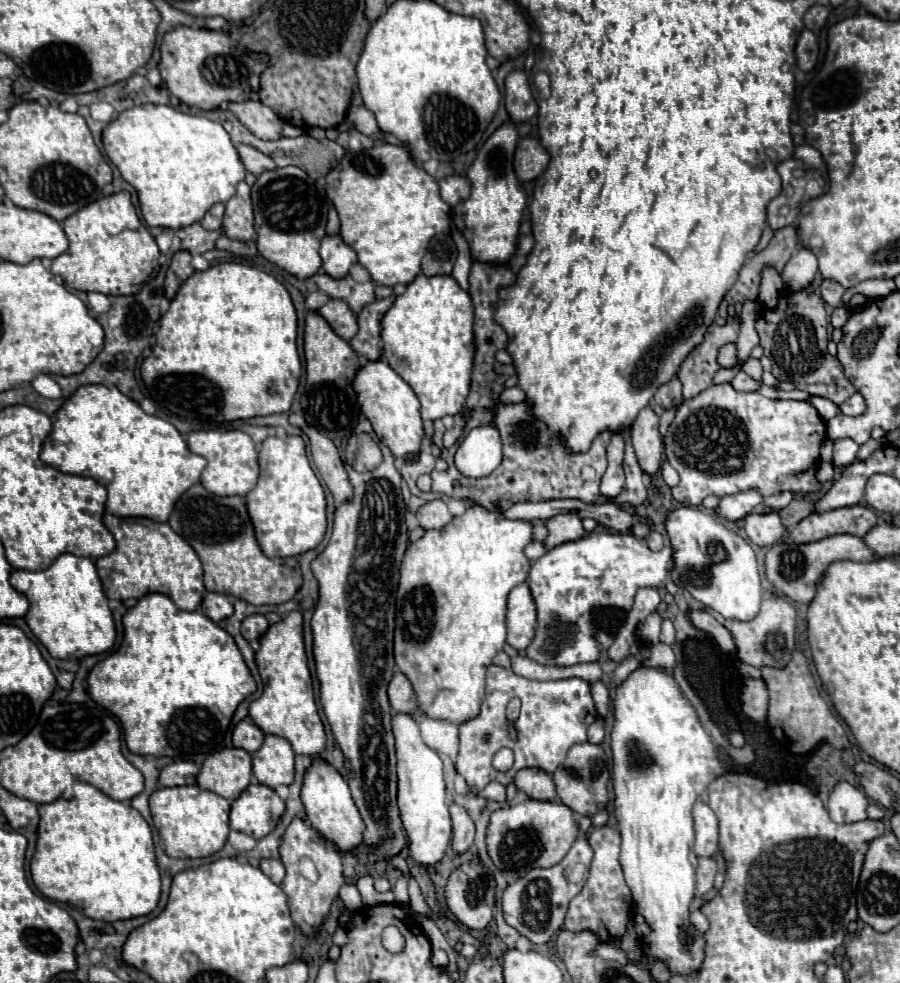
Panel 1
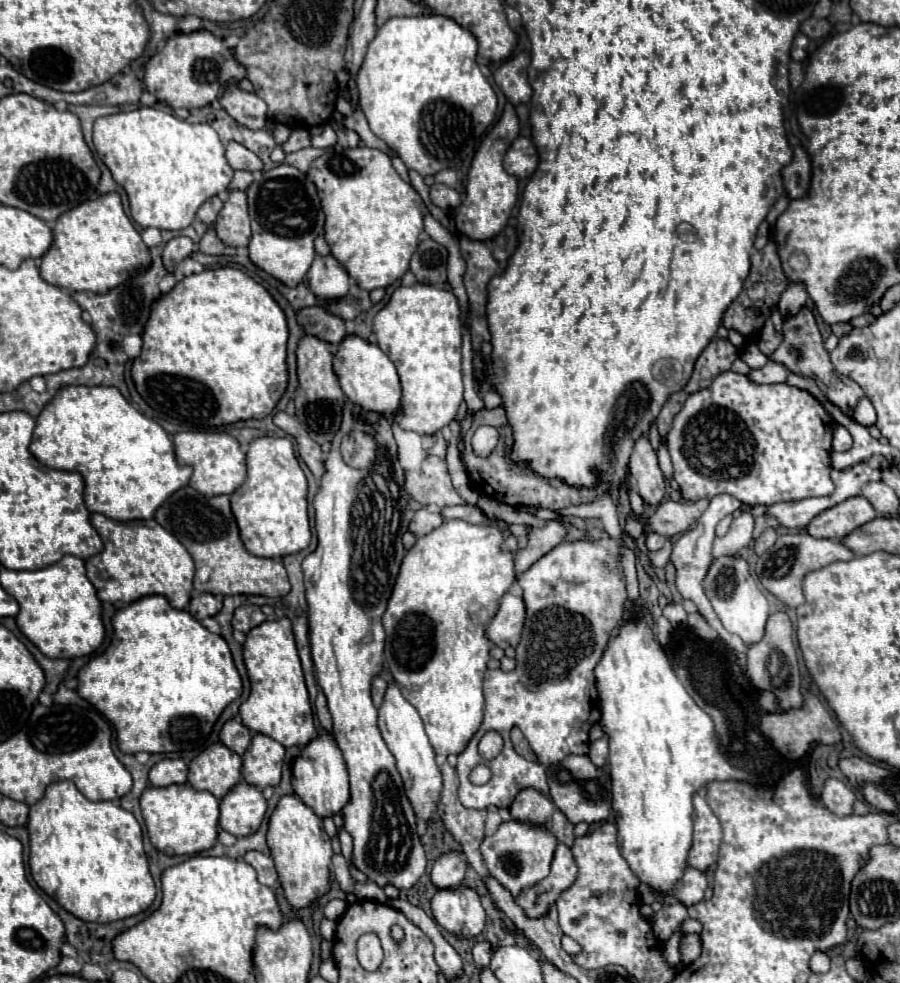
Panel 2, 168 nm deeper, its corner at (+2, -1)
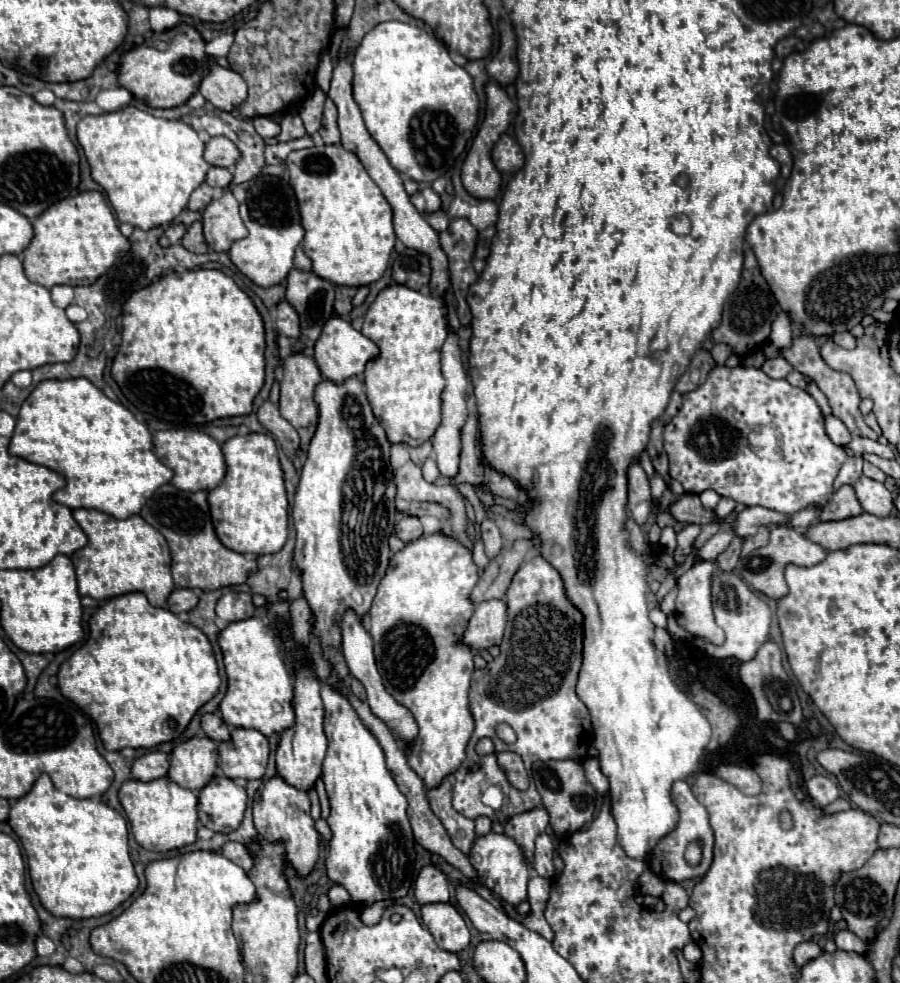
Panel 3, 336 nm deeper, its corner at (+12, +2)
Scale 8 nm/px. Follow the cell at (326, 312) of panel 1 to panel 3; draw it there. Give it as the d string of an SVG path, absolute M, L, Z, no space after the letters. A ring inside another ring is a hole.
M280 302L280 304L278 304L276 332L278 332L280 336L288 336L288 338L298 338L298 334L300 334L298 312L296 312L288 302Z

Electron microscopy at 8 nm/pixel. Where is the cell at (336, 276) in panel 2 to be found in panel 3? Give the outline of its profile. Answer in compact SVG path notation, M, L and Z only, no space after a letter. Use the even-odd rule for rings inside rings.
M292 270L288 274L288 286L286 286L286 302L292 304L300 316L300 336L296 340L296 344L292 346L292 352L306 352L308 348L312 348L312 344L318 340L322 326L326 324L326 320L334 314L334 284L326 282L322 278L318 278L314 272L300 272L300 270Z

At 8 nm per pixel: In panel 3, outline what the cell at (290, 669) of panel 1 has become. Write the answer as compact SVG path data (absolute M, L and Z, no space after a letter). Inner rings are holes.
M246 618L230 622L218 632L218 644L224 654L224 668L228 678L226 694L220 702L222 720L228 726L254 728L264 736L282 732L294 724L292 710L292 678L280 658L280 646L270 628L260 618Z

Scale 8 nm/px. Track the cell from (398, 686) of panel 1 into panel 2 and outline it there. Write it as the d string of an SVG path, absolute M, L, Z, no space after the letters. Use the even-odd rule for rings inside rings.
M376 677L372 681L372 699L374 699L374 705L380 707L382 705L382 699L384 699L384 693L388 689L388 681L384 677Z

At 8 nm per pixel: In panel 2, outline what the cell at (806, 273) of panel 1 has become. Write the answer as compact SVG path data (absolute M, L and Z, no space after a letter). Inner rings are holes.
M790 281L786 291L782 293L782 299L778 301L778 309L780 309L782 317L796 315L800 311L800 307L806 303L806 299L808 299L806 285L802 281Z

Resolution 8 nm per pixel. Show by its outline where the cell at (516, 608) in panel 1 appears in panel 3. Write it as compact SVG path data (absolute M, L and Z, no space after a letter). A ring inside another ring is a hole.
M486 600L476 606L468 626L464 628L462 644L470 650L488 650L500 644L506 626L506 604L504 600Z

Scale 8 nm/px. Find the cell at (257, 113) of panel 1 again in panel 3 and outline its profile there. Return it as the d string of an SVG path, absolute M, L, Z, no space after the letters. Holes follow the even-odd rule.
M212 64L210 72L200 82L200 94L210 100L216 108L226 112L246 100L246 90L246 82L238 72L222 68L218 64Z

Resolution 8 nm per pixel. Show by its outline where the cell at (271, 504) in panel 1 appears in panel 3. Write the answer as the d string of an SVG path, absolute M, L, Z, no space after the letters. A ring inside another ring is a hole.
M268 434L232 436L222 444L222 454L226 476L208 492L212 526L218 540L228 550L240 554L252 552L260 556L278 552L288 536L288 500L274 438Z

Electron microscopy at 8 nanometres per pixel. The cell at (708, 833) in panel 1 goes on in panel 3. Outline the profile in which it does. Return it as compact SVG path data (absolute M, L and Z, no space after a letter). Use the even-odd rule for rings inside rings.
M676 780L676 782L672 784L672 800L674 800L678 812L680 812L678 826L676 826L670 834L666 834L666 836L656 844L656 848L654 848L652 854L648 856L648 868L650 868L656 876L660 876L660 878L664 878L664 880L670 880L670 882L698 880L698 878L702 878L702 876L708 872L708 868L710 868L710 864L712 864L714 832L712 832L710 822L708 822L708 812L706 812L706 808L694 798L690 786L688 786L684 780ZM696 838L700 838L700 840L704 842L704 850L702 850L704 856L702 856L702 862L700 862L698 866L688 866L686 860L684 860L684 850L686 850L686 846L688 846L692 840L696 840Z

